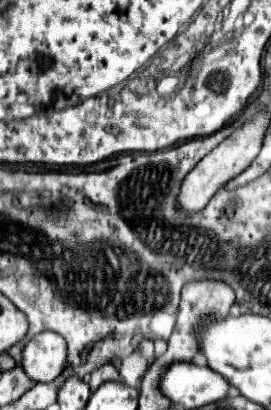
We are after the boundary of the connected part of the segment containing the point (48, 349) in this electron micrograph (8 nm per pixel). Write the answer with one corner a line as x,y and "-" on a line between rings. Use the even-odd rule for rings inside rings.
42,332
24,348
22,366
34,382
56,380
66,366
66,340
54,332

